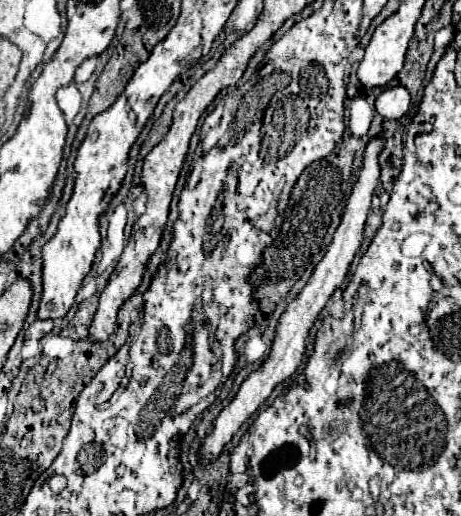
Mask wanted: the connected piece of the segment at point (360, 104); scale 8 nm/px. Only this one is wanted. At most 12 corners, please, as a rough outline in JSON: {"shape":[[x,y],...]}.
{"shape":[[365,98],[349,104],[353,136],[368,134],[374,107]]}

